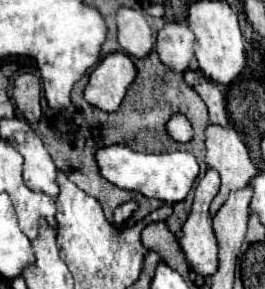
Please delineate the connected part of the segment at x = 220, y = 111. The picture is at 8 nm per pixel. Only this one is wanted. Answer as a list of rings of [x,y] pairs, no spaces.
[[[196,72],[196,74],[192,74],[190,86],[198,92],[198,96],[208,106],[210,122],[220,124],[220,126],[228,126],[228,116],[226,116],[226,108],[224,108],[224,96],[218,90],[218,84],[212,82],[208,76],[204,76],[202,72]]]

